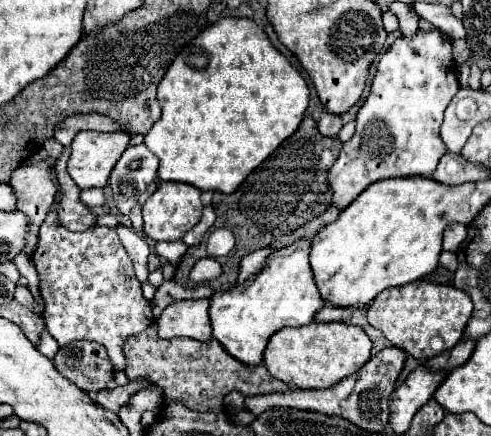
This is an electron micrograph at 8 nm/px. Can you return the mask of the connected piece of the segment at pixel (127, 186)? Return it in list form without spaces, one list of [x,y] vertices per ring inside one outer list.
[[[144,144],[126,148],[108,182],[114,196],[114,206],[120,214],[130,214],[138,202],[138,196],[144,194],[152,182],[156,182],[156,172],[158,160]]]

